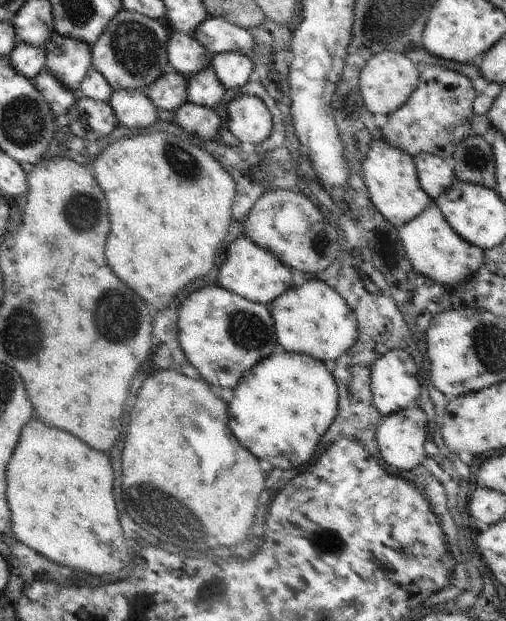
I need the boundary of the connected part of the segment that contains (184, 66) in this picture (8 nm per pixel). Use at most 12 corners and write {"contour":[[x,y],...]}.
{"contour":[[172,31],[170,69],[187,78],[213,58],[191,33]]}

